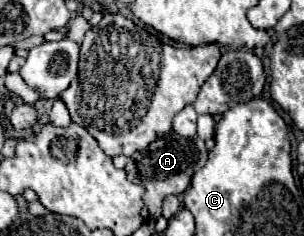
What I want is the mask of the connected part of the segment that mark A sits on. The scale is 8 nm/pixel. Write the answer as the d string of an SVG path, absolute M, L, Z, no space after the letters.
M169 133L167 137L159 137L157 141L153 141L145 151L139 151L133 157L129 157L125 171L133 183L141 183L147 189L143 201L149 207L149 215L157 219L161 217L163 199L167 195L181 195L189 187L195 171L199 171L205 163L207 163L207 147L203 139L199 137L185 139L177 133Z

